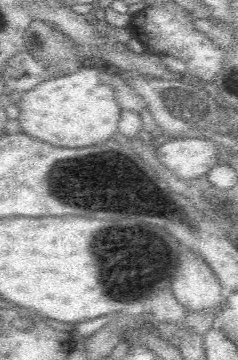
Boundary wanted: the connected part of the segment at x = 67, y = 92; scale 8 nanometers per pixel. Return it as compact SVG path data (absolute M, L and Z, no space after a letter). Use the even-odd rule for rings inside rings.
M80 68L64 78L52 78L24 94L20 104L20 130L58 148L90 148L98 146L118 132L122 112L148 114L146 98L128 88L126 74L108 74L96 68Z

